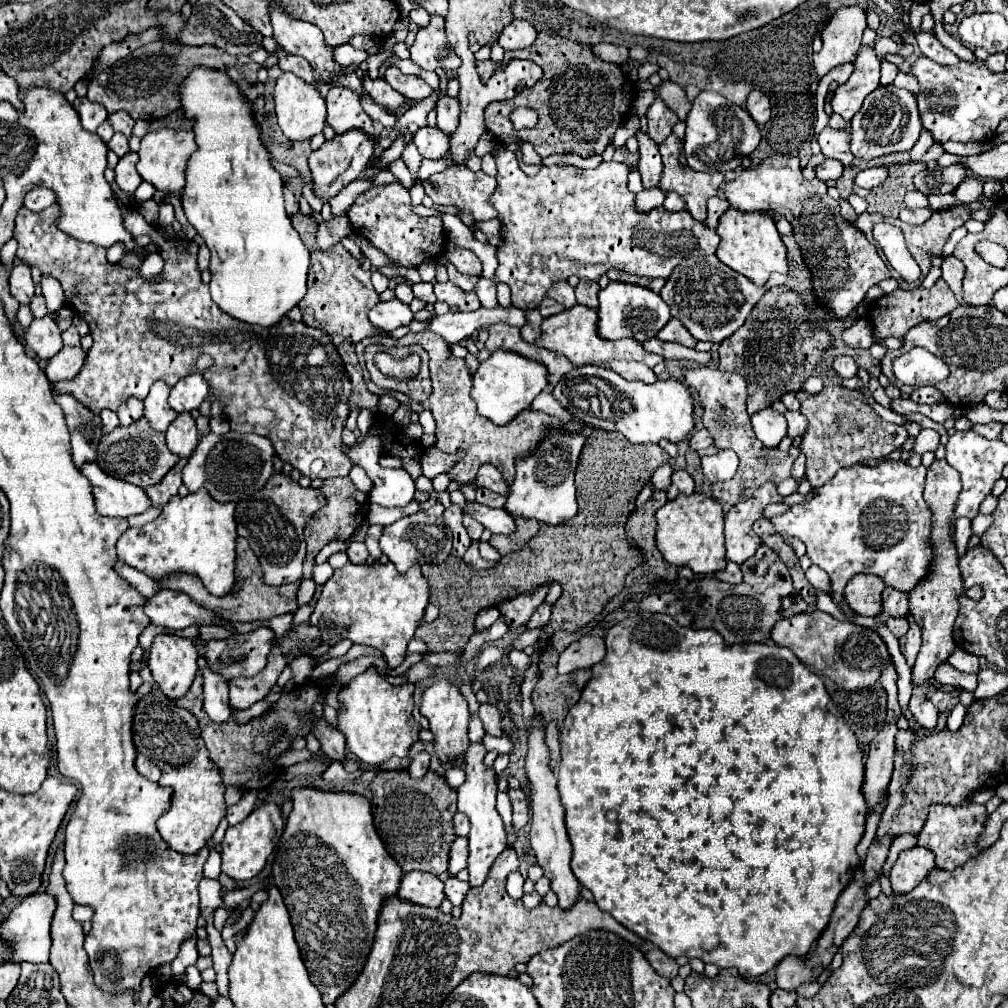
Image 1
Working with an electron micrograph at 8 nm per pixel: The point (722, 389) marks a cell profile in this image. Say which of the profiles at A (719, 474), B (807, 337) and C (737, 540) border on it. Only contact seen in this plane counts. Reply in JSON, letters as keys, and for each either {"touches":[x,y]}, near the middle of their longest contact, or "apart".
{"A":{"touches":[737,466]},"B":{"touches":[745,383]},"C":{"touches":[755,492]}}

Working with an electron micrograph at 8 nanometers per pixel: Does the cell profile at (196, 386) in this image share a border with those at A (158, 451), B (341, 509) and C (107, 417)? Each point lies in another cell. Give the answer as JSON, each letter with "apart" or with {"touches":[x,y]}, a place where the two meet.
{"A":"apart","B":"apart","C":"apart"}

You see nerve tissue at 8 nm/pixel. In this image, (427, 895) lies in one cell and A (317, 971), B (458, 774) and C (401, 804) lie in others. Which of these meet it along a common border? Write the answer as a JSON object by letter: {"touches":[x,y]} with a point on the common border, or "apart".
{"A":{"touches":[400,884]},"B":"apart","C":{"touches":[422,871]}}

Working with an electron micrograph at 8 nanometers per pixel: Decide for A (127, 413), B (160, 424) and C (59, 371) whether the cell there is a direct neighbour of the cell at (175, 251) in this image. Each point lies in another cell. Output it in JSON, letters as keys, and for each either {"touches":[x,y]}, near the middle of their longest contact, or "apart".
{"A":{"touches":[128,399]},"B":{"touches":[153,384]},"C":{"touches":[76,375]}}

